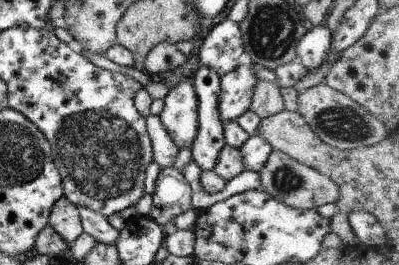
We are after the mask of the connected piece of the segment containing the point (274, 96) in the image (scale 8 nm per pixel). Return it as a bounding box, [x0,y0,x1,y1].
[250,80,284,119]

